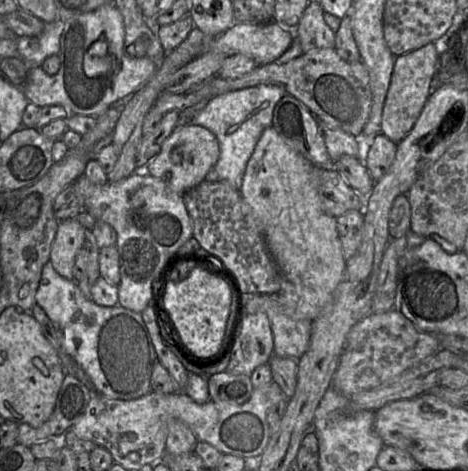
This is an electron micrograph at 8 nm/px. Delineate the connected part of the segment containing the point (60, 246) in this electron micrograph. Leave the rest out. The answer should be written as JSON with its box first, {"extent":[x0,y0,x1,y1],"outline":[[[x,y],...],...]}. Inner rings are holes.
{"extent":[49,218,89,280],"outline":[[[75,218],[59,222],[49,262],[63,278],[74,280],[73,267],[77,253],[85,245],[89,231]]]}

